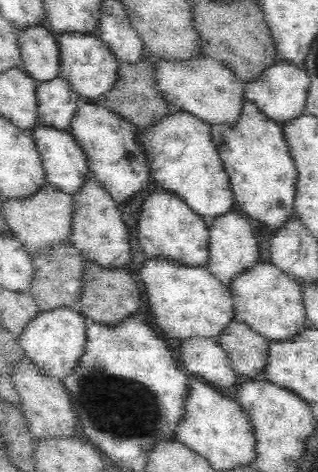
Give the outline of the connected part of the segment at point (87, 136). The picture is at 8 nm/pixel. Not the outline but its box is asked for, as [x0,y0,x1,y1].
[69,100,150,204]

